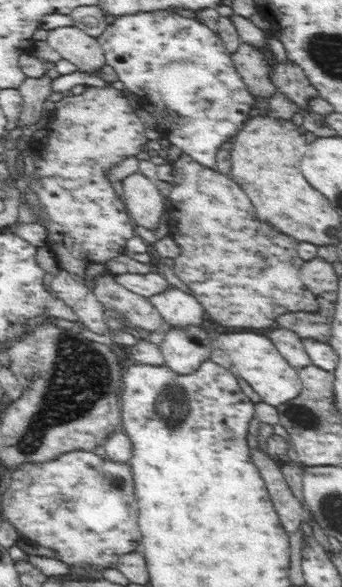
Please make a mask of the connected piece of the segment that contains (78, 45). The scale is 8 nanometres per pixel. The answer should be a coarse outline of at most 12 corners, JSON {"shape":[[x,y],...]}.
{"shape":[[80,28],[48,31],[47,43],[80,72],[106,64],[102,45]]}

